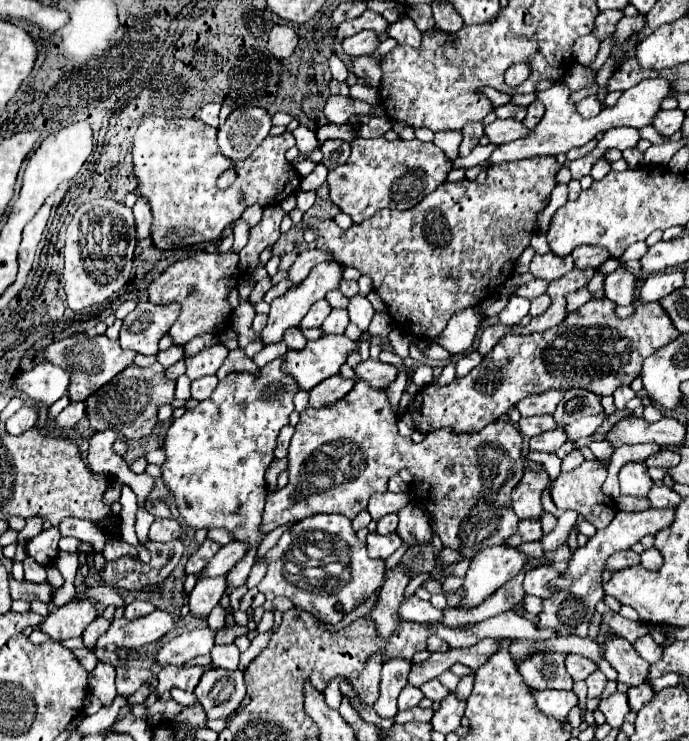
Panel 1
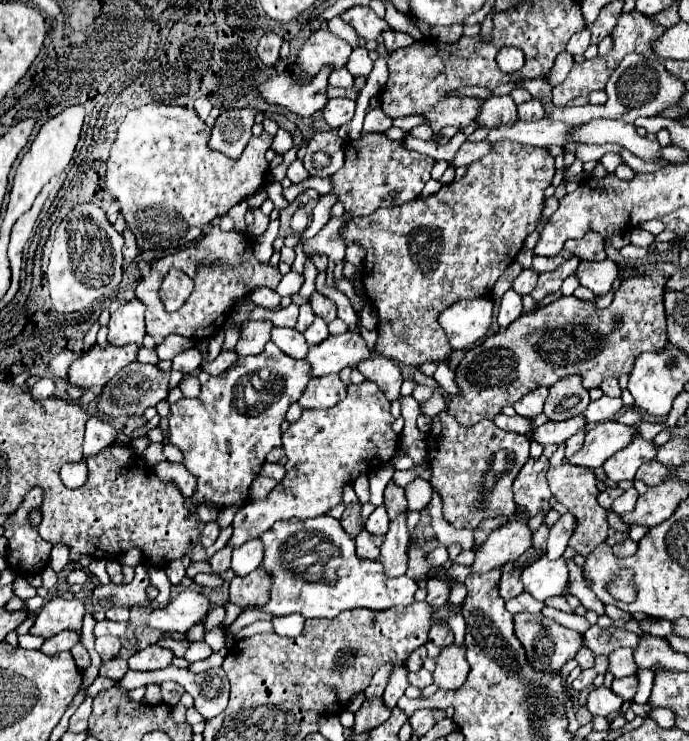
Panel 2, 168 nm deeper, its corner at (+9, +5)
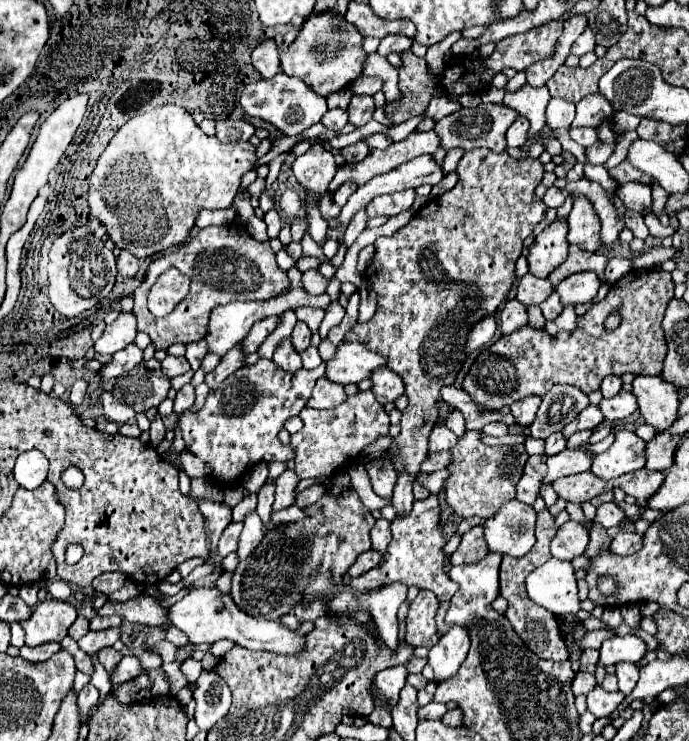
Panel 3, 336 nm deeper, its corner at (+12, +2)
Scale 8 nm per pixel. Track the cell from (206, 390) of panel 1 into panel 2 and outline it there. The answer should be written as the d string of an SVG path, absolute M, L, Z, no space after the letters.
M185 377L181 383L179 383L181 391L185 397L197 397L199 395L199 389L201 389L201 383L197 377Z

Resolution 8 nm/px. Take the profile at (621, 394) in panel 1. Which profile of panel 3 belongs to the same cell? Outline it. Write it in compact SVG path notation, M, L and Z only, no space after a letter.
M606 376L606 378L602 380L600 390L602 390L604 398L616 396L616 394L622 390L622 380L620 380L620 376Z

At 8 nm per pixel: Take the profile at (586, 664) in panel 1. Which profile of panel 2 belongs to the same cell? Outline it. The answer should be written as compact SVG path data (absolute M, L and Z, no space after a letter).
M581 647L581 649L577 651L577 655L575 655L575 661L579 663L581 669L589 669L589 667L593 667L593 659L595 659L595 655L593 655L587 647Z

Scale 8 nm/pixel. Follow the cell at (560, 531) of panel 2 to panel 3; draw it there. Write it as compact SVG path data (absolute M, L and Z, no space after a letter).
M566 522L564 526L558 528L550 548L552 548L552 556L558 560L574 560L576 556L582 556L586 552L586 546L590 542L590 534L588 530L578 524L578 522Z

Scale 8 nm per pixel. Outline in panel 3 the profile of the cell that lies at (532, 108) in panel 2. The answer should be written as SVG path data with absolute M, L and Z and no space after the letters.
M524 116L516 118L516 122L506 132L508 146L522 146L528 140L528 128L530 128L530 122Z

